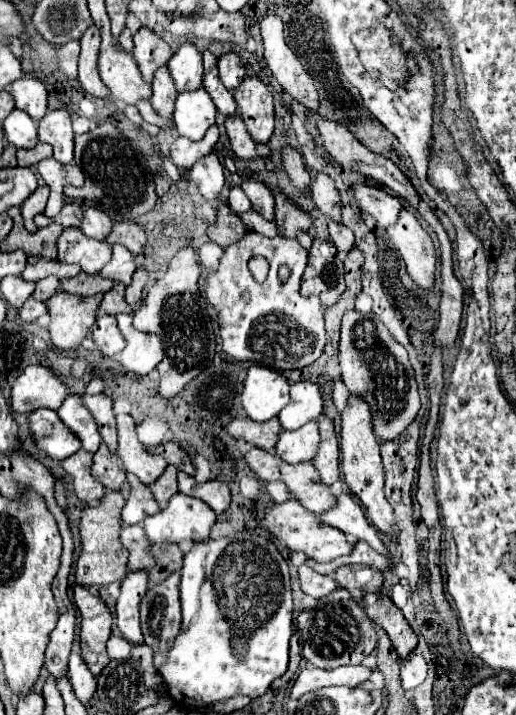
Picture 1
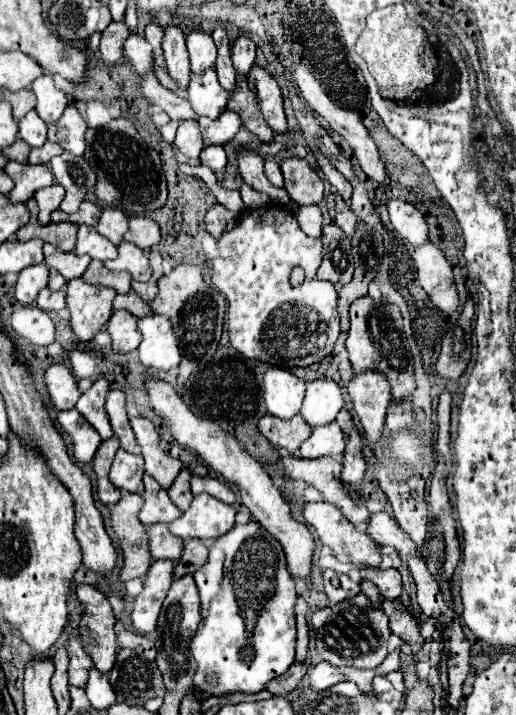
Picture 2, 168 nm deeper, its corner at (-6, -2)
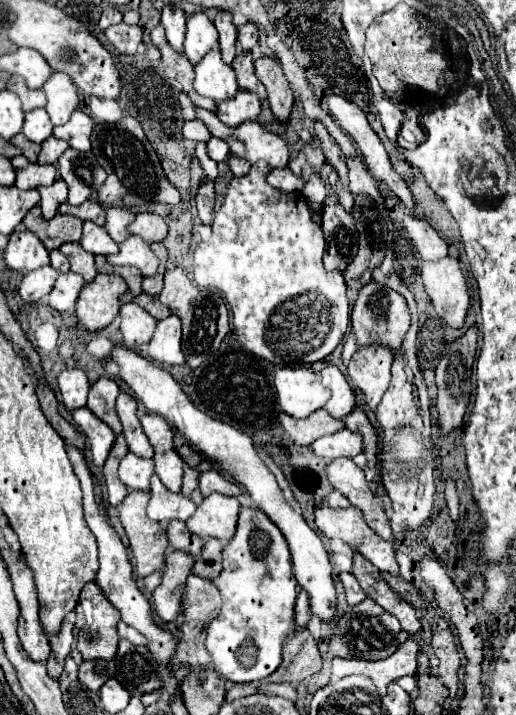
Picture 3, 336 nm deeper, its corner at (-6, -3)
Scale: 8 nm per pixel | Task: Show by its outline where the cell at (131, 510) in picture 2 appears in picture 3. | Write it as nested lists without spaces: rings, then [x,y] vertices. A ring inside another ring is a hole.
[[[132,490],[120,504],[120,520],[130,538],[136,558],[138,576],[148,576],[166,566],[168,534],[164,524],[154,522],[146,514],[150,494]]]

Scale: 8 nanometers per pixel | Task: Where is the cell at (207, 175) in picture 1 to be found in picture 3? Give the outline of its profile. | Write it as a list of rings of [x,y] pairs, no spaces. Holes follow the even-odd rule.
[[[212,136],[206,144],[208,144],[208,156],[210,156],[212,160],[222,162],[222,160],[226,160],[226,158],[228,158],[230,150],[228,150],[228,144],[224,144],[224,140],[220,140],[220,138],[214,138],[214,136]]]

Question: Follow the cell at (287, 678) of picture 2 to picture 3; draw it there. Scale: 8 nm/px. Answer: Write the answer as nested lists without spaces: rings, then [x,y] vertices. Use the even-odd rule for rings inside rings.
[[[296,626],[282,644],[282,664],[270,674],[270,682],[298,684],[322,668],[322,656],[308,628]]]

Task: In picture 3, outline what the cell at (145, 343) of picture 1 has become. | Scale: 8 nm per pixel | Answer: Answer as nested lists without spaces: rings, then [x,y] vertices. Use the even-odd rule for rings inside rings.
[[[170,316],[158,322],[158,328],[148,344],[148,356],[156,364],[184,364],[184,352],[180,348],[180,318]]]

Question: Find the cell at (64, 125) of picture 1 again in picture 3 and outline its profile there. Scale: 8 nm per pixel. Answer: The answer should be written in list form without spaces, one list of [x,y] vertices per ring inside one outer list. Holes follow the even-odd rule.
[[[76,110],[66,124],[54,128],[54,134],[58,138],[66,140],[74,150],[88,152],[90,150],[90,134],[92,134],[92,128],[94,128],[94,124],[92,124],[90,116],[84,114],[82,110]]]

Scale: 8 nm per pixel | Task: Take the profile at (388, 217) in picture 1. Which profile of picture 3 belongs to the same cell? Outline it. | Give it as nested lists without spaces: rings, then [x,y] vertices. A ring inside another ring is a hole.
[[[406,216],[404,226],[406,226],[408,236],[414,242],[416,250],[420,252],[422,260],[436,262],[436,260],[448,256],[448,244],[438,236],[438,232],[426,220],[420,220],[416,216]]]

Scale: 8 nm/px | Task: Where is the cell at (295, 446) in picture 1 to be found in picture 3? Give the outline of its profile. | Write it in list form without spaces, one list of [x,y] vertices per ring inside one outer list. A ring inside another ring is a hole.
[[[340,430],[336,434],[322,436],[312,444],[312,450],[316,456],[324,460],[334,460],[334,458],[354,458],[364,450],[362,434],[352,432],[352,430]]]

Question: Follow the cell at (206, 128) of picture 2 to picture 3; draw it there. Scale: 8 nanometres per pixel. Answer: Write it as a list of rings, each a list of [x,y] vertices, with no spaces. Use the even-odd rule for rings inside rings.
[[[238,90],[234,98],[224,100],[224,102],[218,104],[216,116],[224,124],[234,126],[234,124],[240,124],[244,120],[256,120],[260,110],[262,110],[262,104],[260,104],[258,94],[248,92],[248,90]]]

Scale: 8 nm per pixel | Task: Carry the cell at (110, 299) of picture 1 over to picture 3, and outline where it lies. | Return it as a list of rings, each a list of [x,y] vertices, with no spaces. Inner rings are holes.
[[[142,294],[142,296],[132,298],[132,302],[138,302],[146,312],[150,312],[150,314],[152,314],[154,318],[158,318],[158,320],[162,320],[162,318],[168,316],[168,308],[166,308],[158,298],[154,298],[154,296]]]

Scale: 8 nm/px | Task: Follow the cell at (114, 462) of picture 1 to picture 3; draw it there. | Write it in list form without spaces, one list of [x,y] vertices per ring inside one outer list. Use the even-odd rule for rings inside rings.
[[[132,452],[120,462],[120,480],[132,490],[148,492],[152,474],[154,474],[154,462],[138,458]]]

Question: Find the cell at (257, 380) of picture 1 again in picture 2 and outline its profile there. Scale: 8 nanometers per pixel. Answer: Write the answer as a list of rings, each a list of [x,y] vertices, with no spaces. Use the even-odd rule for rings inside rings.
[[[272,367],[264,375],[264,403],[268,413],[278,419],[292,419],[300,411],[304,391],[304,379],[290,371]]]

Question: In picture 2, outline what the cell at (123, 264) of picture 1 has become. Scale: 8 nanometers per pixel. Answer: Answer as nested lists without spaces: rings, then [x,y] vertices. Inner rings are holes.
[[[120,243],[118,245],[118,257],[104,263],[110,271],[128,271],[132,275],[134,281],[150,281],[152,269],[148,263],[148,253],[140,251],[136,245],[132,243]]]

